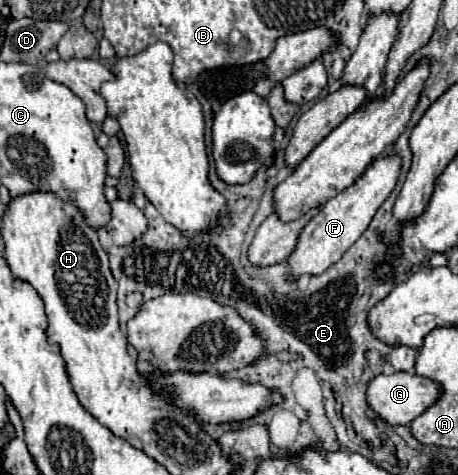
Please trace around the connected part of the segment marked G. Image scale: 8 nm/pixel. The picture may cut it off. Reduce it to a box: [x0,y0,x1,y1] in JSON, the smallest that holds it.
[366,372,440,426]

